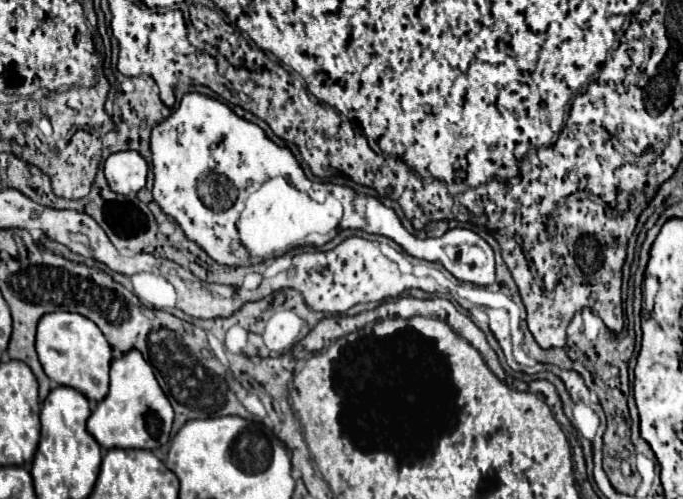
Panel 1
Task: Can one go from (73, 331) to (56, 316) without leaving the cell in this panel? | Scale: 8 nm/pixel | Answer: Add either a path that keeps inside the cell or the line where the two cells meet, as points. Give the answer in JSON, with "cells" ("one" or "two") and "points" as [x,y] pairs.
{"cells":"one","points":[[58,331]]}

